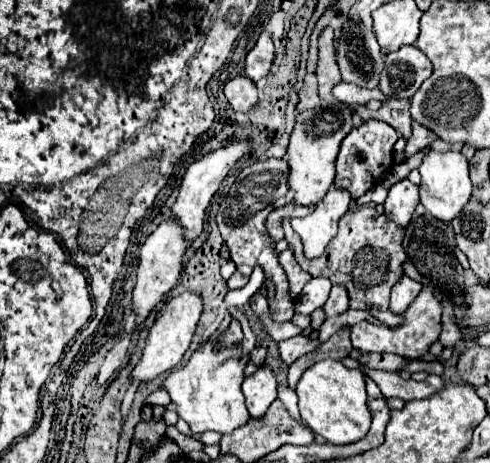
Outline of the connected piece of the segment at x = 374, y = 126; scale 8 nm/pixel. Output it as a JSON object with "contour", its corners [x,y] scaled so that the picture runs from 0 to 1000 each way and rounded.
{"contour":[[[745,261],[733,274],[724,274],[696,309],[684,400],[692,408],[708,408],[720,430],[761,408],[773,395],[773,387],[802,361],[802,313],[810,309],[810,300],[810,283],[782,261]]]}

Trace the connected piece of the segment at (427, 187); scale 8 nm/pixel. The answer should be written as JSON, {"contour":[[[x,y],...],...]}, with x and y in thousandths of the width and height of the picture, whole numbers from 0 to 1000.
{"contour":[[[880,326],[859,361],[859,443],[867,447],[871,460],[880,460],[888,473],[904,477],[904,482],[920,482],[933,464],[941,464],[945,447],[957,438],[961,430],[961,387],[957,387],[957,352],[941,330],[896,330],[896,326]]]}

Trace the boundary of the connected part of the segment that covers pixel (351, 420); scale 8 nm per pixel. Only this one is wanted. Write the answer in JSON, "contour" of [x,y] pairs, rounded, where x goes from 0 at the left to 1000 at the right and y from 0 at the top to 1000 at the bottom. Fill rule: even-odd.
{"contour":[[[663,775],[631,793],[606,827],[614,905],[680,961],[708,961],[741,948],[753,931],[757,892],[749,883],[745,814],[733,797],[712,797],[696,780]]]}

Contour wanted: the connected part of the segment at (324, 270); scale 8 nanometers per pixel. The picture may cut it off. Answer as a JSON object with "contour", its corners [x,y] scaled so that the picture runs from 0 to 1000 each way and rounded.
{"contour":[[[733,447],[729,456],[708,456],[690,482],[688,508],[671,523],[663,546],[643,559],[627,559],[618,549],[614,516],[594,495],[594,473],[578,473],[582,516],[598,536],[604,566],[627,581],[639,598],[667,598],[680,611],[700,611],[712,629],[712,663],[720,667],[790,667],[794,663],[794,629],[822,594],[818,568],[827,564],[822,542],[822,495],[773,464],[761,447]]]}

